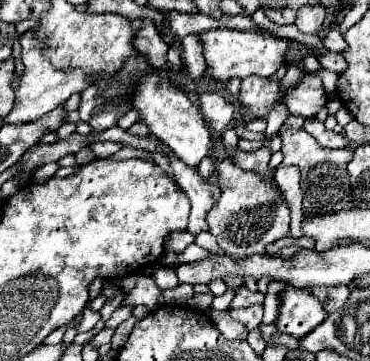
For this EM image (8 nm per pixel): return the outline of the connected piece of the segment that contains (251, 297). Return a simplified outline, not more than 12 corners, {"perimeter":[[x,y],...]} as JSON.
{"perimeter":[[237,289],[231,307],[263,305],[265,293]]}

